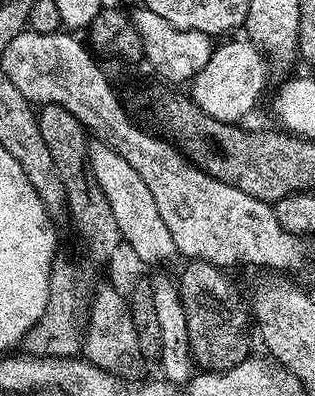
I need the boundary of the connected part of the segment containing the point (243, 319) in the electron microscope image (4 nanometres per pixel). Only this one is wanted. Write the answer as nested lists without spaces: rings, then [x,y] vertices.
[[[190,260],[187,268],[178,276],[176,291],[182,297],[183,309],[187,316],[188,342],[193,363],[199,369],[207,372],[223,372],[240,362],[244,362],[251,355],[250,336],[252,340],[252,320],[247,309],[234,301],[234,288],[225,276],[223,269],[216,264],[209,264],[206,260]]]

